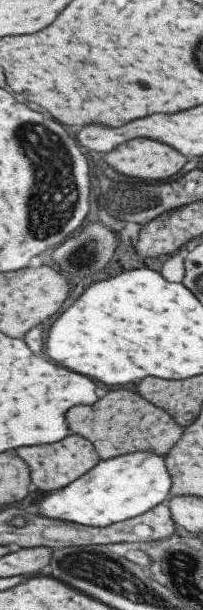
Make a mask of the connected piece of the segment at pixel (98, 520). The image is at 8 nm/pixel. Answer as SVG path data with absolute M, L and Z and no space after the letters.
M150 450L117 455L99 462L69 485L54 491L38 503L40 517L64 520L83 526L106 527L137 517L165 502L172 481L160 454Z

